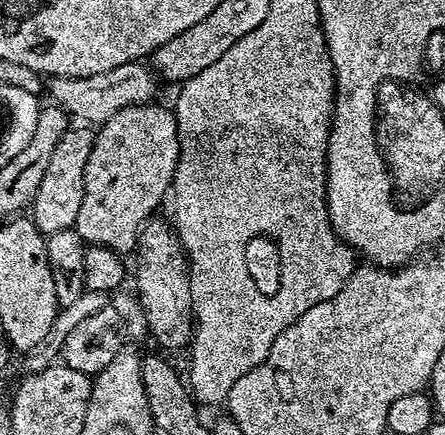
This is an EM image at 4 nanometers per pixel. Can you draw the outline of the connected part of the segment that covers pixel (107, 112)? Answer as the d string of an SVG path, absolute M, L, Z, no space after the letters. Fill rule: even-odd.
M129 62L120 64L120 68L100 72L96 76L50 78L48 82L49 101L53 105L61 106L67 116L79 123L101 124L107 122L112 116L116 116L116 112L124 108L153 103L155 101L154 82L156 83L156 78L149 65L142 62Z

